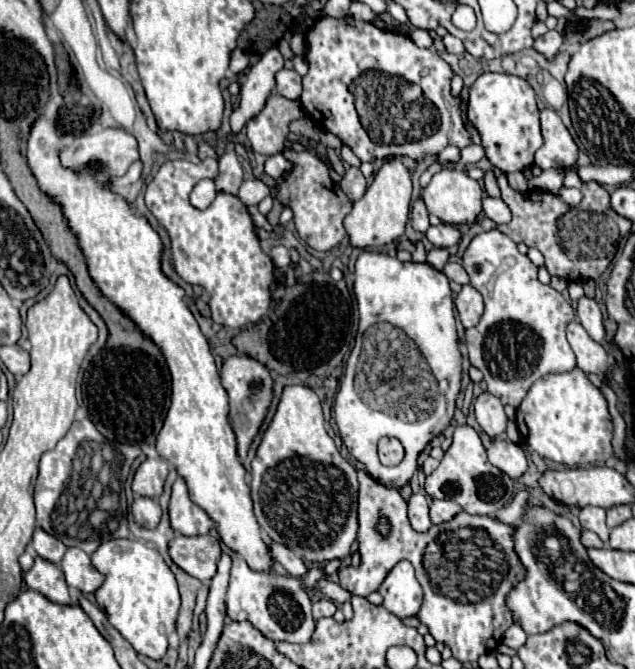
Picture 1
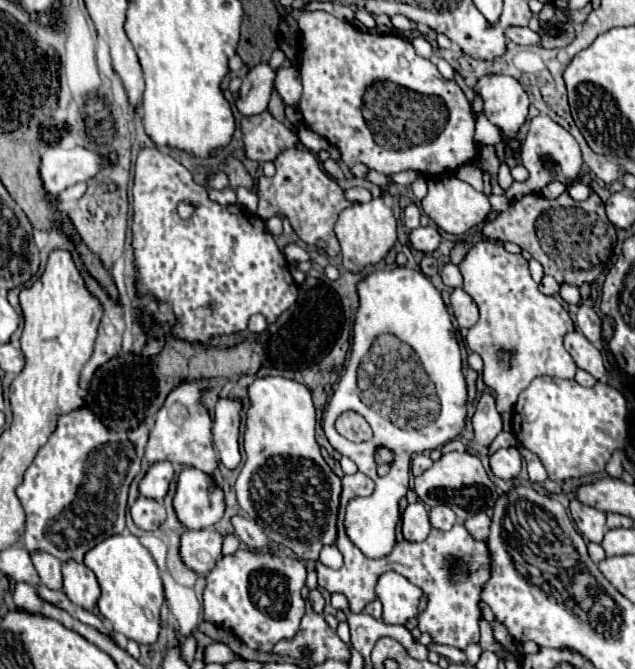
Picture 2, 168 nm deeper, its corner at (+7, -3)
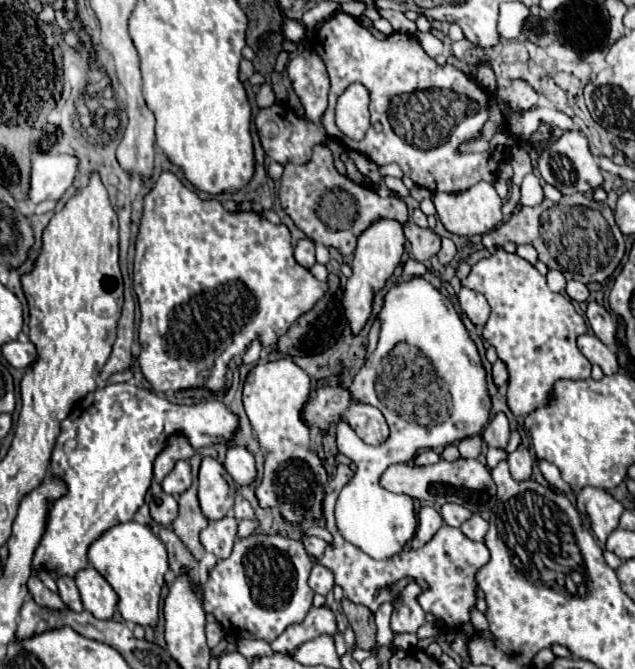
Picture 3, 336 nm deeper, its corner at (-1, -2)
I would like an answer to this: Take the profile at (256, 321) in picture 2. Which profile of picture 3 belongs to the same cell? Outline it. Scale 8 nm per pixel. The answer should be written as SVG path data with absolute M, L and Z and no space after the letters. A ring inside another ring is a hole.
M254 340L243 357L244 364L252 364L259 360L262 346L258 340Z

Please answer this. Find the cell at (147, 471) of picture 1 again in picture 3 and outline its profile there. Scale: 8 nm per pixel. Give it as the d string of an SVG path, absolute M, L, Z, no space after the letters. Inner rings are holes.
M179 460L175 468L161 482L161 488L165 492L171 492L173 496L183 494L189 486L191 486L191 466L185 460Z

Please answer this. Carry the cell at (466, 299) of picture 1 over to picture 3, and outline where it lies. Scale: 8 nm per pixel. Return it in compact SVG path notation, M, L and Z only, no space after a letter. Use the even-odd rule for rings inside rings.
M461 288L461 292L457 294L461 310L471 318L471 322L481 330L489 318L489 304L485 300L483 294L473 292L469 288Z

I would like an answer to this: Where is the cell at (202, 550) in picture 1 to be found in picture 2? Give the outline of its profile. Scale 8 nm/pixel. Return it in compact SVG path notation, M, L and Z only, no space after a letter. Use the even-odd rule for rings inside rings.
M211 527L201 531L185 531L181 537L181 561L197 575L207 575L221 557L223 537Z

